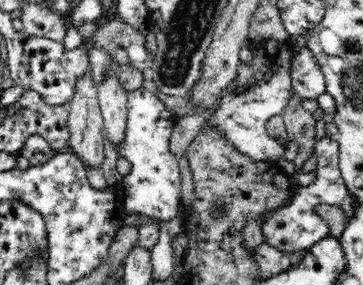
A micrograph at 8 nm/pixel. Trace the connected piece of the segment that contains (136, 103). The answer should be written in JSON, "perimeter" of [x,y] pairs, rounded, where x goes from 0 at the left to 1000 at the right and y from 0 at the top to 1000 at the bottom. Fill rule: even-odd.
{"perimeter":[[[397,305],[353,326],[353,418],[344,491],[320,516],[322,540],[355,561],[364,596],[353,674],[339,681],[339,723],[355,747],[383,744],[435,772],[496,754],[501,625],[490,558],[466,530],[466,484],[485,411],[449,358]]]}

